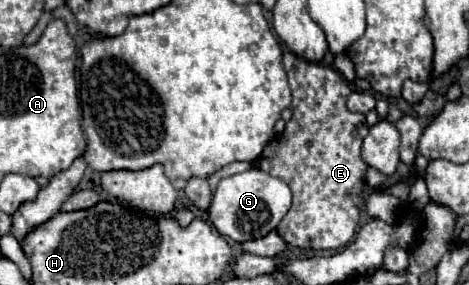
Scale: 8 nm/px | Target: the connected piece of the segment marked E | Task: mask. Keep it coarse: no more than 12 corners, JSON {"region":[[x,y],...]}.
{"region":[[290,52],[292,120],[254,166],[284,180],[278,234],[354,238],[364,114],[338,70]]}

